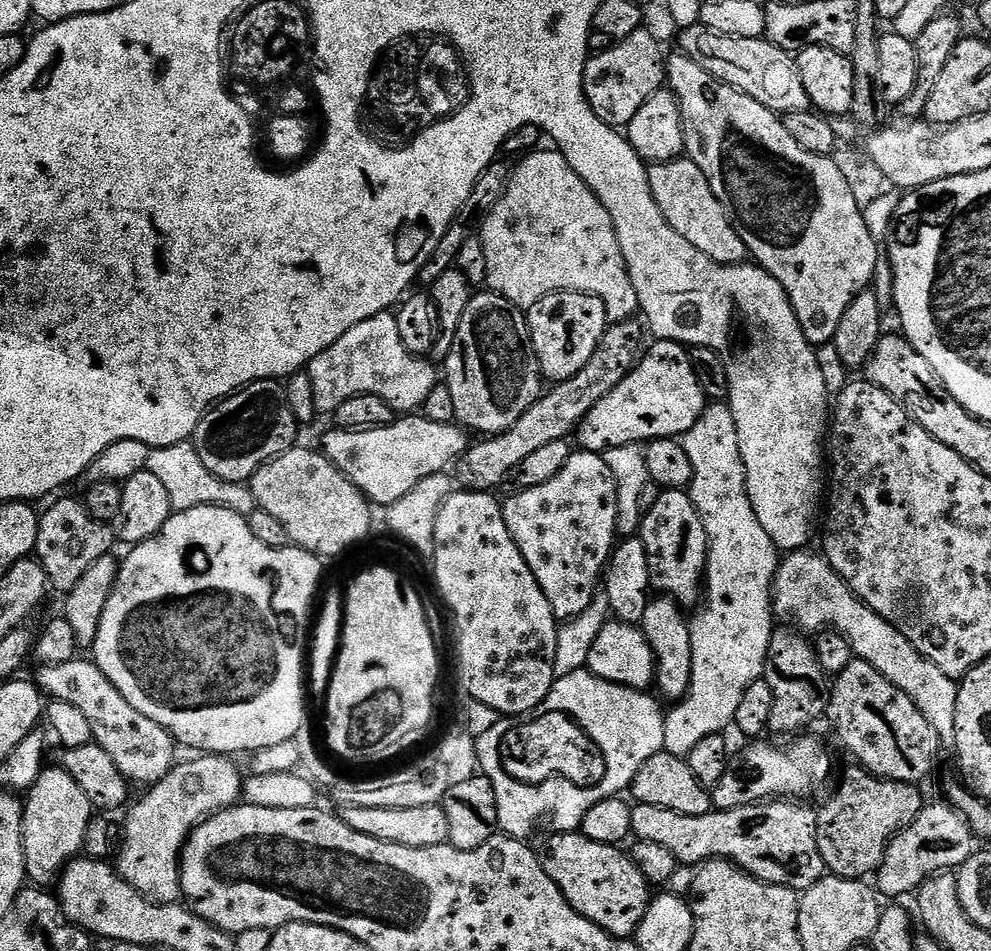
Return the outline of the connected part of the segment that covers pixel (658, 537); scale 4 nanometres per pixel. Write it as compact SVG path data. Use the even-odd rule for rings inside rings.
M679 488L661 491L655 506L649 512L643 513L638 535L646 546L646 558L650 562L653 589L657 593L672 597L681 606L699 605L704 586L704 569L708 566L708 535L706 526L702 526L702 518L694 506L691 495Z

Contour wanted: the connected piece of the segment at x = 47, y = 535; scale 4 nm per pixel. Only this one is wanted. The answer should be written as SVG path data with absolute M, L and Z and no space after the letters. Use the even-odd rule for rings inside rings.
M53 499L45 512L39 513L40 525L36 539L35 559L39 560L42 570L48 575L48 583L60 594L67 594L78 586L82 574L98 562L98 558L109 555L113 551L114 533L111 523L96 520L86 510L79 499Z

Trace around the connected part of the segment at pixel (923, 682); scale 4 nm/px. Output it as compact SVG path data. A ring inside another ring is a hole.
M797 550L781 559L772 587L775 615L785 616L788 620L796 619L795 627L808 634L819 634L825 629L843 634L859 659L870 662L870 666L874 666L882 678L898 686L898 690L902 690L902 694L906 694L910 702L922 710L922 718L926 718L926 722L934 726L934 734L938 734L941 751L955 753L957 730L954 721L958 715L960 693L957 681L942 674L942 670L938 670L938 666L922 655L895 626L864 603L852 591L852 585L847 584L828 565L823 555L811 556L810 553L808 550Z

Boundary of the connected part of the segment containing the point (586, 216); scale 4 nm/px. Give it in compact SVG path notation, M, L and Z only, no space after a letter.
M551 151L532 152L520 165L515 165L512 178L508 181L508 189L505 190L503 198L497 202L494 210L488 213L482 221L482 227L484 227L482 239L486 250L486 266L488 267L487 287L500 296L507 298L511 304L516 304L519 308L525 310L532 308L534 302L538 302L555 292L588 292L591 296L602 298L602 302L608 308L609 321L631 320L640 312L640 303L638 302L638 294L634 290L634 282L630 282L630 274L626 270L626 262L622 258L622 250L618 246L616 231L610 222L610 214L604 209L602 202L598 202L598 198L589 190L586 182L582 182L582 178L578 178L578 174L574 174L570 162L566 162L566 158L560 151Z

